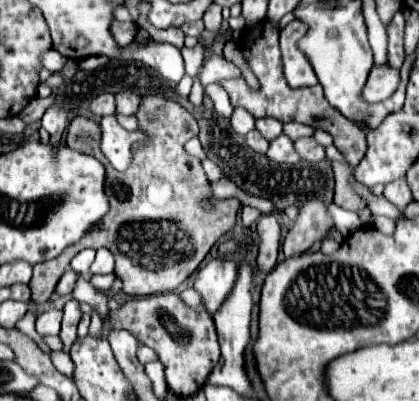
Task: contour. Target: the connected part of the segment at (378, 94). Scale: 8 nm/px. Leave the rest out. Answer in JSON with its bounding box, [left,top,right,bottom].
[363,66,401,102]

